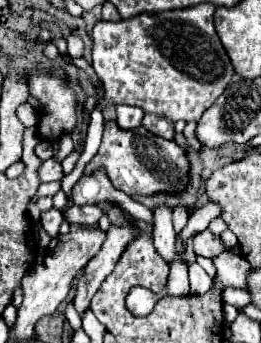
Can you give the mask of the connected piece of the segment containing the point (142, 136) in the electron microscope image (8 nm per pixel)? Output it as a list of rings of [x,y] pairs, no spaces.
[[[114,120],[104,124],[104,136],[100,152],[86,164],[84,174],[92,174],[98,168],[106,168],[112,184],[126,192],[134,194],[154,194],[154,192],[180,192],[188,184],[188,158],[174,140],[158,138],[146,128],[122,130]]]

